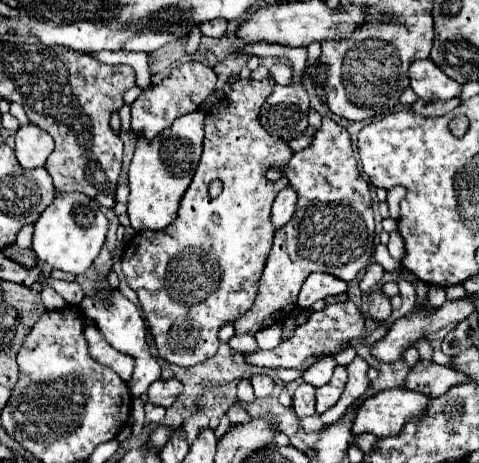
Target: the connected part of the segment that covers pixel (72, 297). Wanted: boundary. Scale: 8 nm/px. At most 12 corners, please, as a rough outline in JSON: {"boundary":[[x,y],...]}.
{"boundary":[[49,280],[49,284],[69,302],[79,304],[83,290],[77,282]]}

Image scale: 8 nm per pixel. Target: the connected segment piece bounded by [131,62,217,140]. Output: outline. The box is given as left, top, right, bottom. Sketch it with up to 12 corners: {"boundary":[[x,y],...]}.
{"boundary":[[201,62],[177,66],[131,104],[131,130],[147,140],[215,90]]}

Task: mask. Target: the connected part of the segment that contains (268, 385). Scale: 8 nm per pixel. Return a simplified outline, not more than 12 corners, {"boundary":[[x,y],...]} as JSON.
{"boundary":[[253,376],[255,398],[267,398],[275,390],[269,376]]}

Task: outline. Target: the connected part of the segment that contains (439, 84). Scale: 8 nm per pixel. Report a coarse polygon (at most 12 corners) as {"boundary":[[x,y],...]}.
{"boundary":[[429,58],[411,64],[409,80],[427,102],[449,100],[461,86]]}

